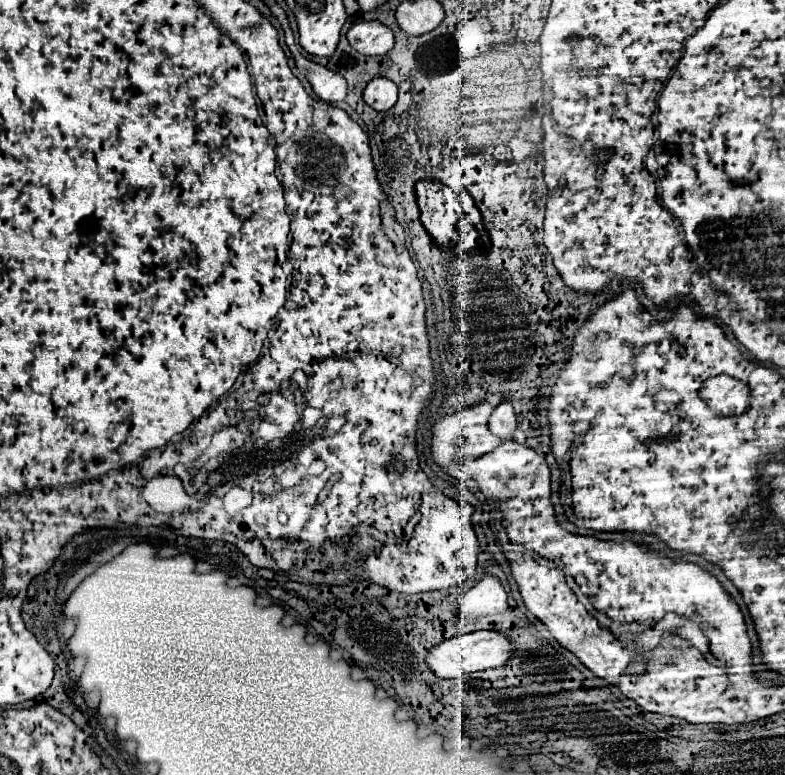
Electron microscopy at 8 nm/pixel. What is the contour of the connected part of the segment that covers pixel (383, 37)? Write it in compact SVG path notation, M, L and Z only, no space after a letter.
M378 20L356 22L348 30L346 38L354 46L354 50L358 50L360 54L366 54L366 56L382 56L394 46L392 30Z

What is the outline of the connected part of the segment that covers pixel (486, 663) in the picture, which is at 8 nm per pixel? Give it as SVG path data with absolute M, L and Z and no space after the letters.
M476 630L470 634L456 634L450 640L440 642L430 650L428 666L430 670L440 678L466 678L478 670L490 670L490 668L502 668L508 664L510 656L514 654L510 636L502 636L498 630Z

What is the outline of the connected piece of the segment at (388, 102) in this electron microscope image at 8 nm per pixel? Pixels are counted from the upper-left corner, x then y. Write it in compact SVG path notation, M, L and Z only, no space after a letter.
M382 76L370 80L364 90L364 102L380 112L392 108L396 104L396 98L398 98L398 86Z

